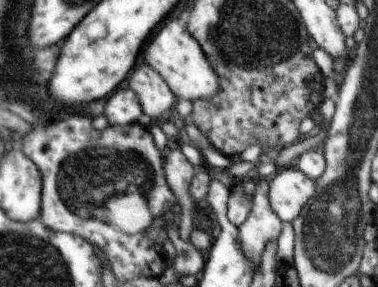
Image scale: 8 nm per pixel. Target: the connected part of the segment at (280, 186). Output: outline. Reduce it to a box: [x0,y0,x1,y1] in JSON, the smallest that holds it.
[269,168,315,221]

